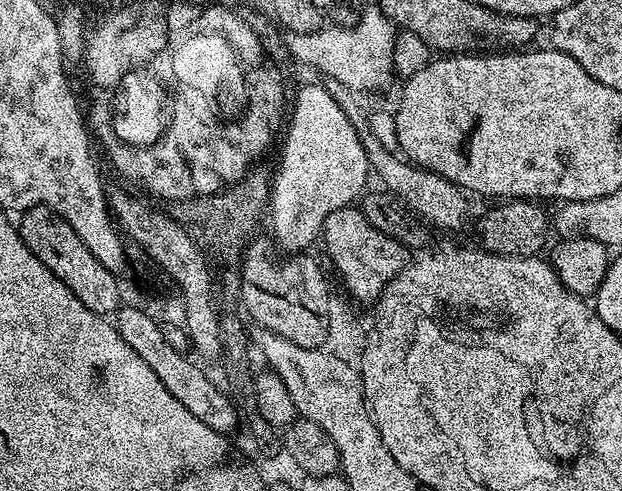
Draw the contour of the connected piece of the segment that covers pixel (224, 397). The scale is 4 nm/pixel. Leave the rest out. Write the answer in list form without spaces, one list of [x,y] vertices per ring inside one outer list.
[[[122,306],[115,313],[115,327],[123,342],[127,342],[127,346],[131,346],[131,350],[135,350],[135,354],[139,354],[139,358],[143,358],[147,366],[151,366],[151,370],[159,377],[159,382],[163,382],[163,386],[171,390],[171,398],[183,402],[183,406],[187,406],[187,410],[191,410],[191,414],[195,414],[199,422],[211,426],[211,430],[232,433],[232,428],[237,424],[237,408],[229,401],[230,393],[210,383],[190,357],[172,344],[173,340],[168,335],[153,327],[153,317],[149,312]]]

